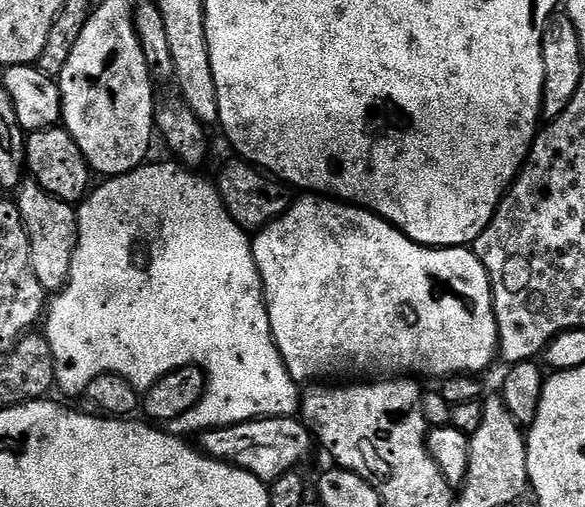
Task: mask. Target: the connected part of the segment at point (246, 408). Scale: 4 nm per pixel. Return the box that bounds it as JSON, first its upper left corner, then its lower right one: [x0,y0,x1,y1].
[44,163,300,435]

